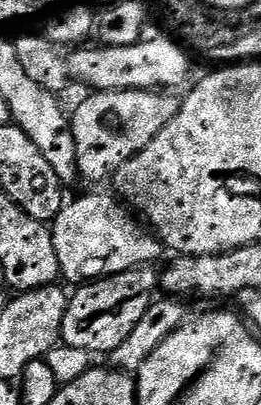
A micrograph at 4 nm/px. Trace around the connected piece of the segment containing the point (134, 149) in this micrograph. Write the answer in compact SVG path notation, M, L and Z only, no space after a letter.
M120 89L118 93L88 94L90 97L78 107L72 110L71 124L73 138L77 144L77 172L82 178L89 181L108 182L117 170L122 169L135 155L139 155L148 147L161 130L176 117L179 110L179 101L165 91L146 91L144 89Z

